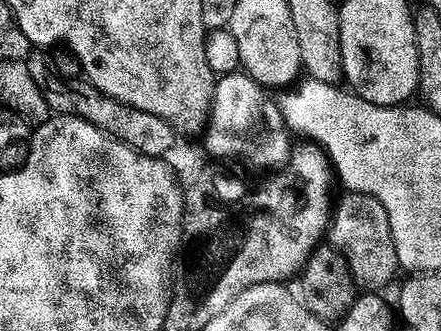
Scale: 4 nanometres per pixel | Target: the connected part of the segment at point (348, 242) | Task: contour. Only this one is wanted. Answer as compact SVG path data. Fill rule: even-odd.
M344 194L344 199L334 204L329 228L329 239L335 250L347 259L355 282L363 289L383 289L395 279L395 270L400 270L399 257L395 248L393 233L389 223L389 213L368 195Z

